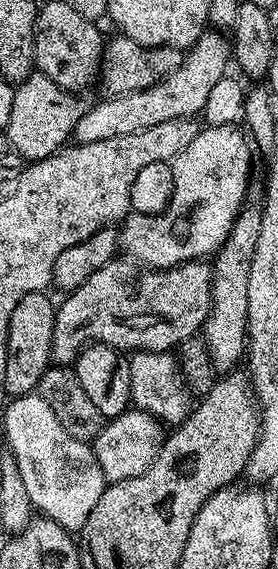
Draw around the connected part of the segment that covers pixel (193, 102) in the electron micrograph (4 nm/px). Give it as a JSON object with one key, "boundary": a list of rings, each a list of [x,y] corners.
{"boundary":[[[207,31],[193,44],[192,49],[188,50],[181,58],[181,65],[171,75],[162,77],[151,87],[131,91],[130,93],[119,93],[106,96],[106,101],[101,101],[98,105],[93,105],[82,112],[79,123],[75,123],[73,128],[72,140],[76,144],[95,143],[99,139],[111,139],[119,135],[131,135],[135,131],[147,131],[147,127],[156,127],[159,123],[171,123],[171,119],[183,119],[184,117],[193,119],[202,112],[204,104],[210,98],[210,92],[219,79],[227,76],[228,65],[231,65],[231,41],[228,36],[222,35],[217,31]]]}

